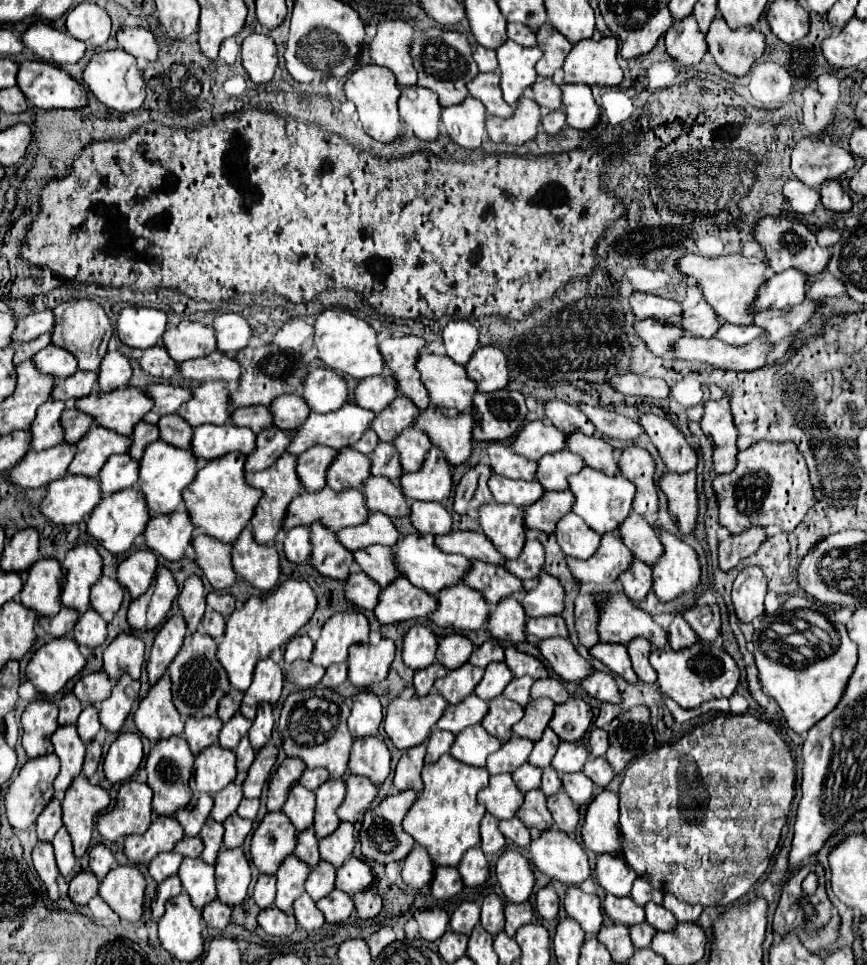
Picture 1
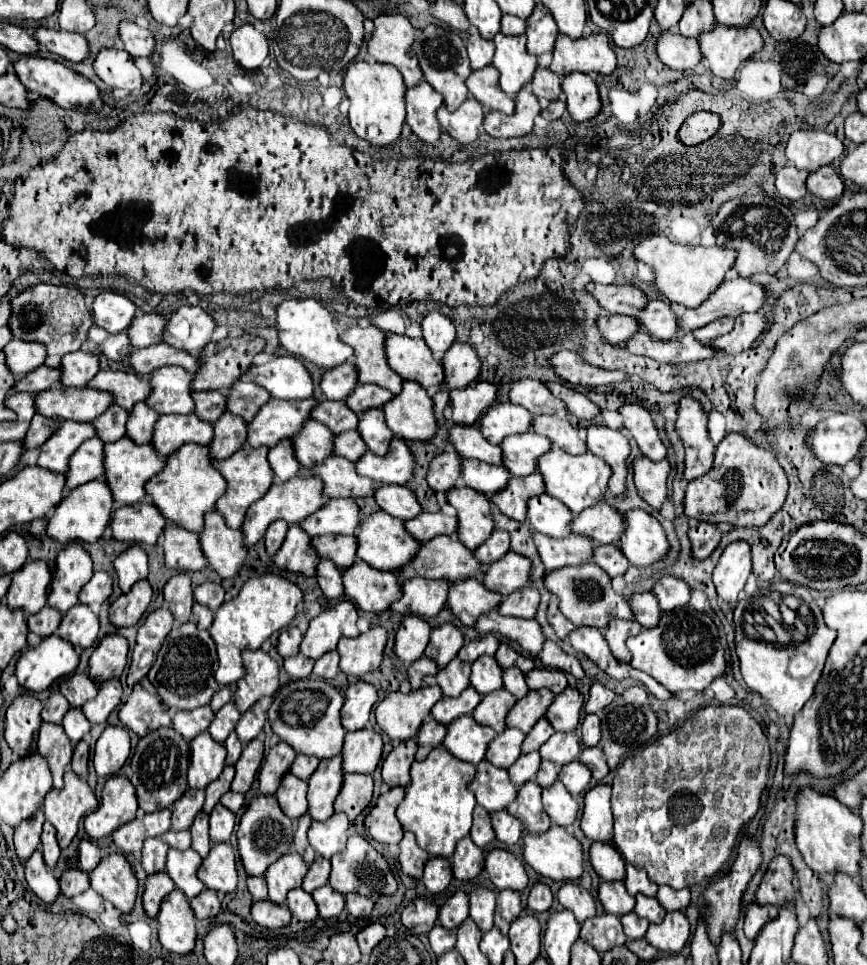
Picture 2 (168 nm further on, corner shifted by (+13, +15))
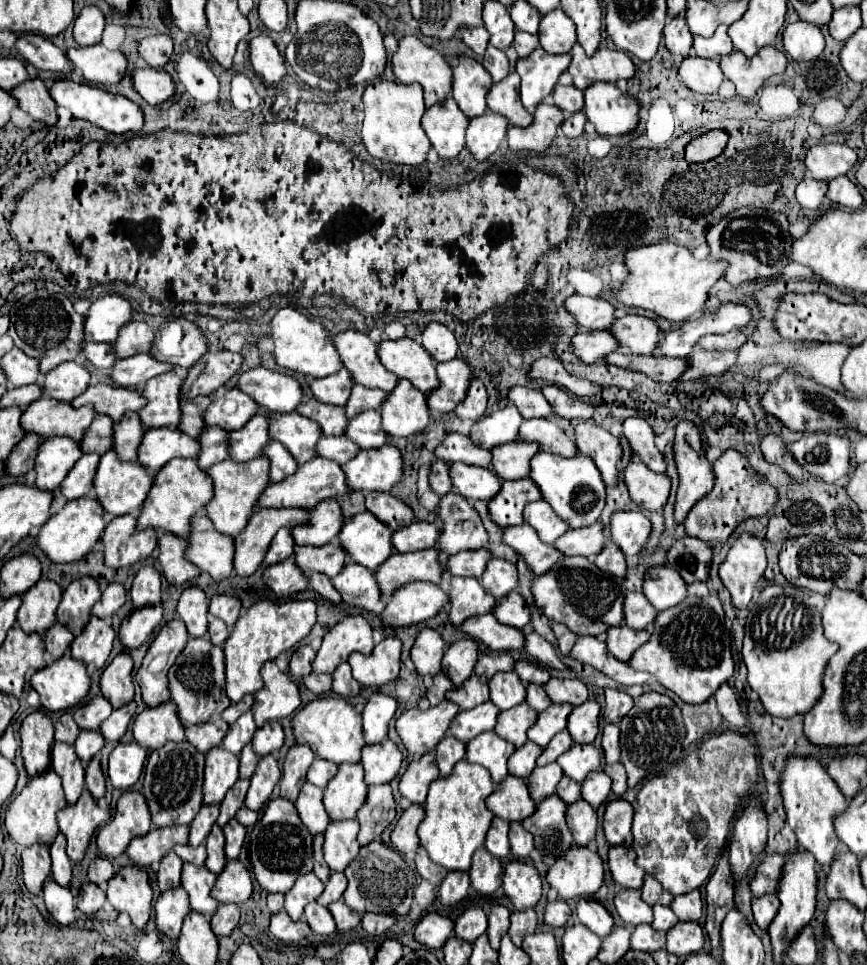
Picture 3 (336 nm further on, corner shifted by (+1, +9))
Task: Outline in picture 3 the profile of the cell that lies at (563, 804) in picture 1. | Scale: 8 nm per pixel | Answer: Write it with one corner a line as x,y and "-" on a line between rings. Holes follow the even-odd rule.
579,800
567,808
567,824
573,832
575,842
579,846
587,846
591,840
595,840
597,834
597,812
585,800

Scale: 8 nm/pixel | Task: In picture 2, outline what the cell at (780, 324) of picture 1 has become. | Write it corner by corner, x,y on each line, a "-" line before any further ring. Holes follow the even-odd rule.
763,310
745,312
743,316
735,318
733,330
729,334
725,334
725,336
719,336
713,342
713,346
717,350
721,350
721,352
731,352
731,354
747,350
761,338
767,324
769,324
769,318
765,316

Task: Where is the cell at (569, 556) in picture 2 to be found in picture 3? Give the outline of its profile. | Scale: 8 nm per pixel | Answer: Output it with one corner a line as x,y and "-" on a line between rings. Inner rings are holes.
529,524
503,528
503,544
513,548
523,560
527,560
527,566
537,576
551,570
557,560
563,558
559,550
549,544
543,544

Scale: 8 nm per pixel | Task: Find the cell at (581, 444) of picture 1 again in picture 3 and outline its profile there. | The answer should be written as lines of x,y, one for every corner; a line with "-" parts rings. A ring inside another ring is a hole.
531,418
523,420
523,426
519,428
519,440
525,442
537,442
541,450
559,454
559,456
575,456
577,446
573,438
569,438
557,424
551,420
541,420
541,418

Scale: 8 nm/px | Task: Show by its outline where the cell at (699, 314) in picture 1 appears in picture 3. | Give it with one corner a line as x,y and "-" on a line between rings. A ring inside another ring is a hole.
617,316
609,332
619,342
619,350
639,356
649,356
661,336
655,320
643,316

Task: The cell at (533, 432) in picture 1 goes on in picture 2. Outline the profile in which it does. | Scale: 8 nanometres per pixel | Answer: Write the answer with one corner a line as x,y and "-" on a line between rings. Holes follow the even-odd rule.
495,404
481,418
481,432
491,444
501,444
503,438
513,434
525,434
531,430
531,412
515,404

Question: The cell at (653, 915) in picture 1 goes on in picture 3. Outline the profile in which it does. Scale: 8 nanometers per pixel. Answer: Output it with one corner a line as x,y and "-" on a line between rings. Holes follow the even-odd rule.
657,904
657,906
653,906
653,912
655,912
655,920
653,920
651,926
653,926
655,930
667,932
669,928
673,928
673,926
679,922
679,918
675,916
675,912
673,912
669,906

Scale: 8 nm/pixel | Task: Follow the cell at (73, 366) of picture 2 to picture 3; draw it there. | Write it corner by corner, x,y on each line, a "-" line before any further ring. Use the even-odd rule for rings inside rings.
63,362
55,370
47,372
39,386
43,386
43,396
71,402
75,396
79,396
89,386
89,372
75,364
75,362

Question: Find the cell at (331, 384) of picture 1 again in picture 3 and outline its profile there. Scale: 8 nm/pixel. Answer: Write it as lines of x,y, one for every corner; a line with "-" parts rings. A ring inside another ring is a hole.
263,366
241,372
237,386
261,408
273,412
291,412
303,400
303,390
293,376
285,376

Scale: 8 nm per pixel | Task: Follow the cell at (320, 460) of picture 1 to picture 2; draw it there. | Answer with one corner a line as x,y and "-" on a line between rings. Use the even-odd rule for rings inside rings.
281,440
275,448
269,450
269,464
281,482
291,480
299,472
301,466
299,466
299,460
295,460
291,440

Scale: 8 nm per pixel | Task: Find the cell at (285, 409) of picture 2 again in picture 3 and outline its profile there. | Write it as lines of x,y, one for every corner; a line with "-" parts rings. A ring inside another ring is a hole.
255,414
243,428
229,432
229,458
235,462
249,462
253,458
259,458
263,456
263,446
267,442
267,418
263,414

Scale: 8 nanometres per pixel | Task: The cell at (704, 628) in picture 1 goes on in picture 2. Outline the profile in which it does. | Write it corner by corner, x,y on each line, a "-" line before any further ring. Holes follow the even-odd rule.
663,576
655,584
653,592
655,592
663,612
669,612
669,610
675,610
675,608
683,608
691,600
689,584
685,580
681,580
681,578
675,578
675,576

